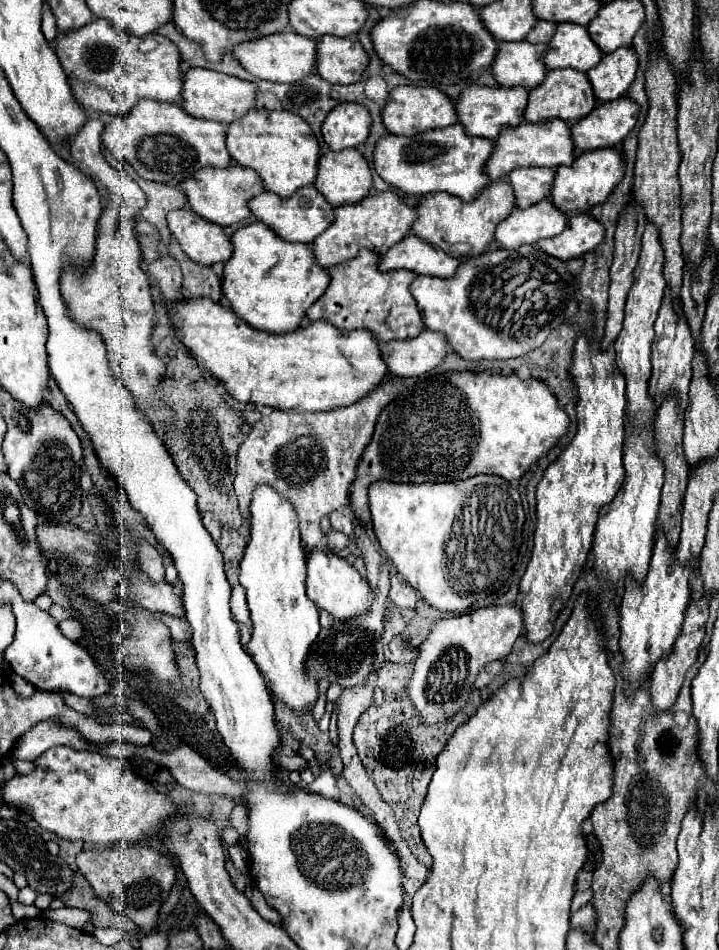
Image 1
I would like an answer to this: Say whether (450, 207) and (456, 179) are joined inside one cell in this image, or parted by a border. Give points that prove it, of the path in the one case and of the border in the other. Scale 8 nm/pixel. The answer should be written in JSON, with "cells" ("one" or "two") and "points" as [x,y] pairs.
{"cells":"two","points":[[420,197],[430,193],[447,193],[461,198],[462,201],[471,201],[481,193],[481,190],[485,189],[485,186],[489,185],[490,181]]}

